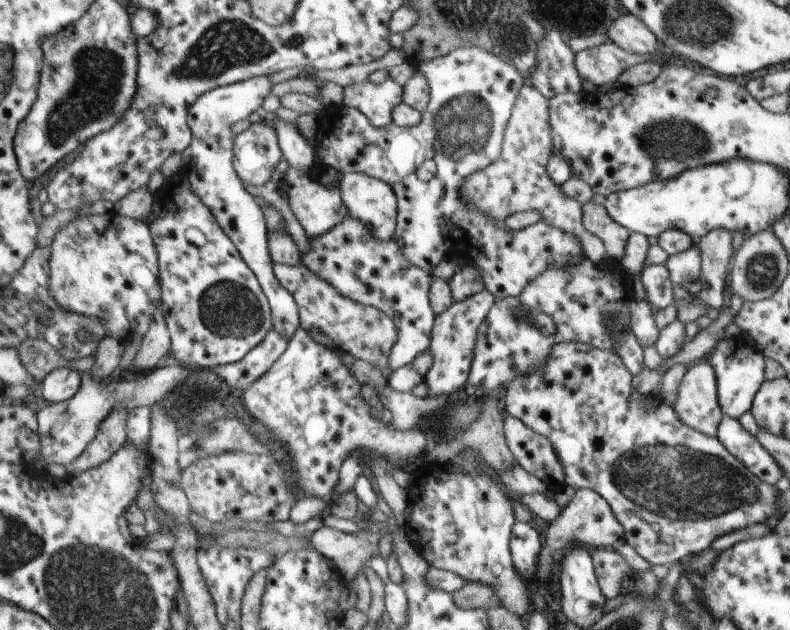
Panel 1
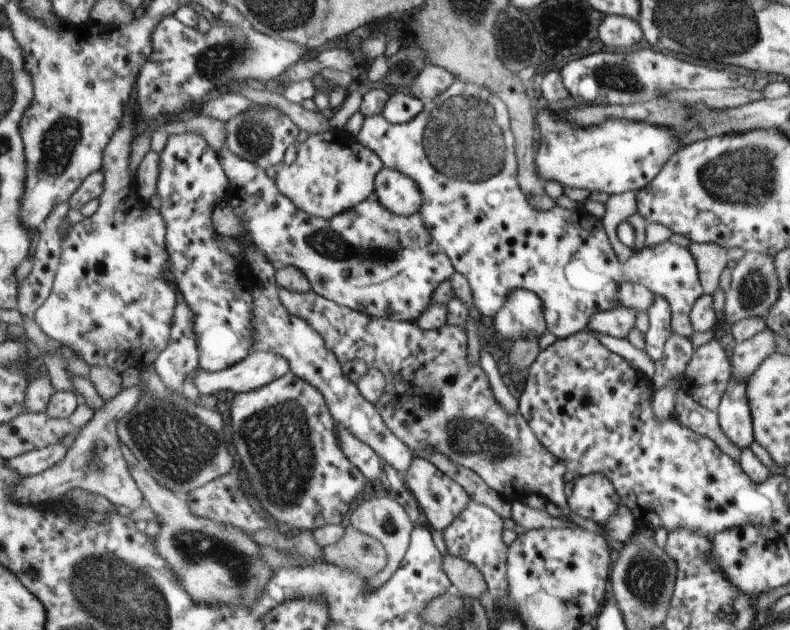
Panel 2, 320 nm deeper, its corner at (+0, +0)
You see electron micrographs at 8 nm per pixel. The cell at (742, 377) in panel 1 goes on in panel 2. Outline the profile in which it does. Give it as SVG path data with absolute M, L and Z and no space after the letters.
M732 377L716 410L721 432L741 451L754 440L745 382L745 379L741 381Z

